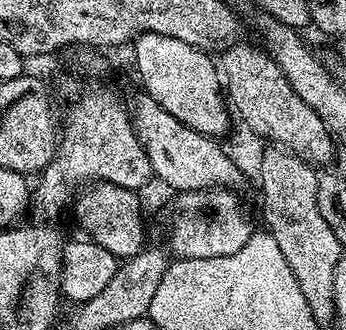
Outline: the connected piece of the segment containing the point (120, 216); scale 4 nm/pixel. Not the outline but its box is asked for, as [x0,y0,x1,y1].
[73,181,145,259]

